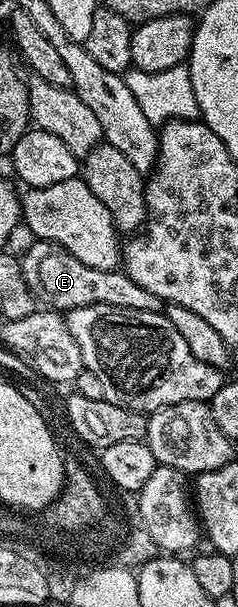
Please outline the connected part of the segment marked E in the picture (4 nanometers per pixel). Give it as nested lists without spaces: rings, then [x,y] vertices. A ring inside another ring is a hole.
[[[37,239],[25,252],[20,252],[19,258],[23,281],[27,281],[38,304],[58,313],[64,313],[76,307],[86,307],[92,303],[136,311],[162,310],[161,299],[155,297],[155,293],[147,293],[143,285],[135,285],[135,281],[131,281],[131,277],[126,275],[124,270],[91,269],[91,265],[83,265],[79,257],[67,253],[67,249],[63,249],[57,243]]]

